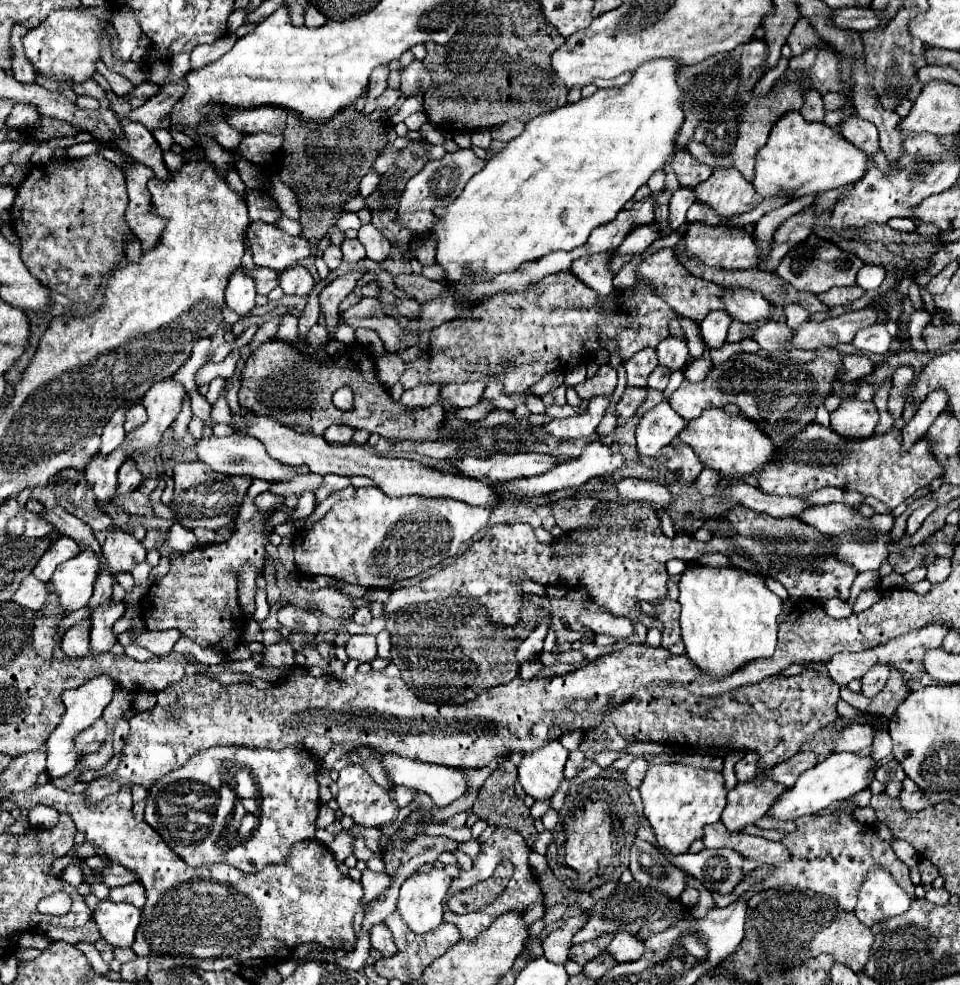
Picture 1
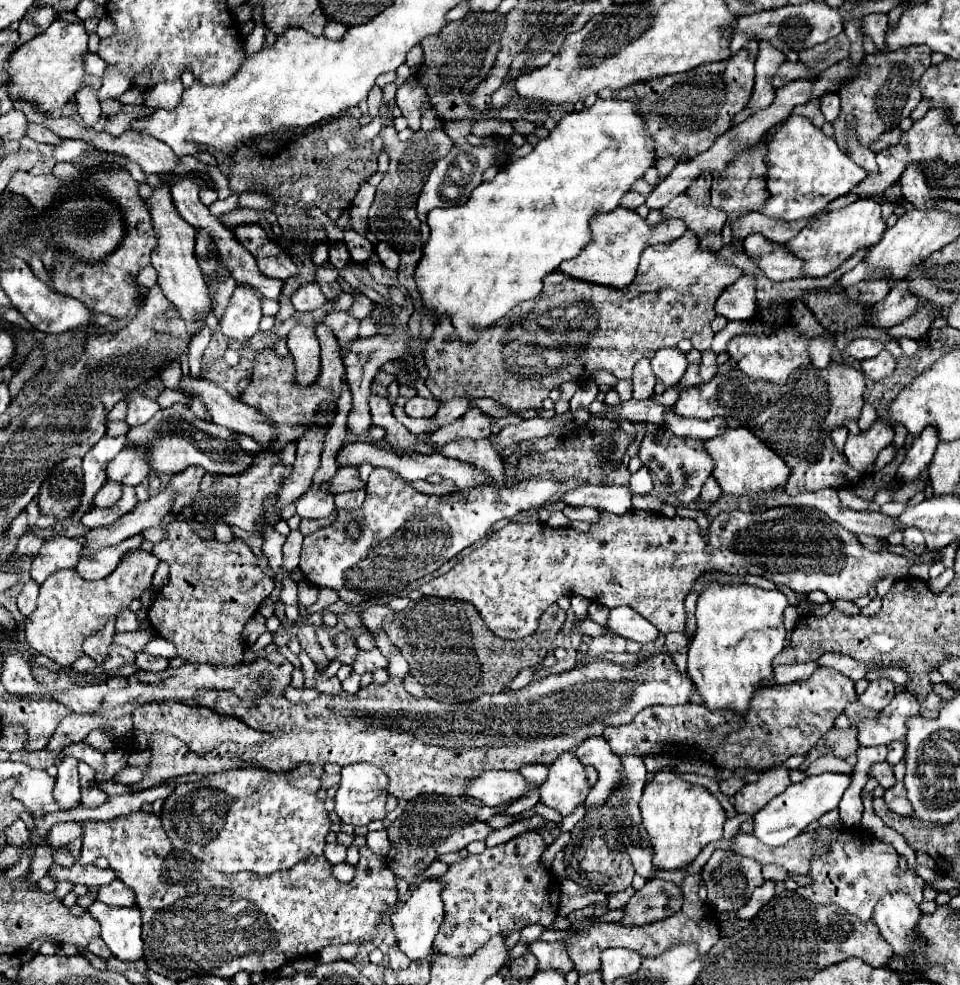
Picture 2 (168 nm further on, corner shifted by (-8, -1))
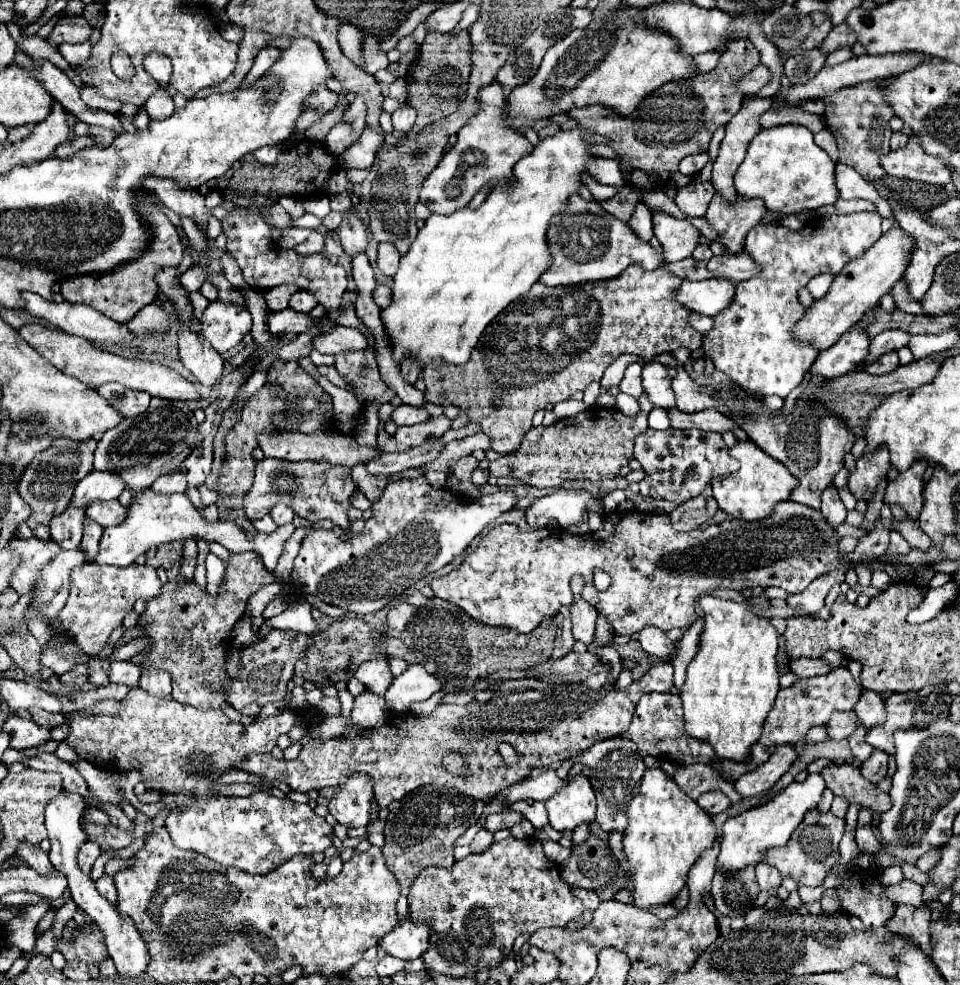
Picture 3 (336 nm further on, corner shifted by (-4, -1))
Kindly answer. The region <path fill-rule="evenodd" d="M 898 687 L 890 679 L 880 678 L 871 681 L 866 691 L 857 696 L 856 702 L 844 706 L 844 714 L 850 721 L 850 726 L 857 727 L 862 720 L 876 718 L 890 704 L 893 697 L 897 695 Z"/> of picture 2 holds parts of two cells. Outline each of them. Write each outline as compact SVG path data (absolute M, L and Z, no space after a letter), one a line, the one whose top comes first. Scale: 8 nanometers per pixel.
M880 678L877 681L871 681L866 688L866 691L861 696L857 696L857 700L872 711L877 711L879 714L890 704L893 697L897 695L898 687L890 679Z
M860 701L848 703L847 706L844 706L843 710L846 717L850 721L850 726L857 727L862 720L866 720L868 718L876 718L879 716L877 711L872 711L872 709L868 709L864 707Z

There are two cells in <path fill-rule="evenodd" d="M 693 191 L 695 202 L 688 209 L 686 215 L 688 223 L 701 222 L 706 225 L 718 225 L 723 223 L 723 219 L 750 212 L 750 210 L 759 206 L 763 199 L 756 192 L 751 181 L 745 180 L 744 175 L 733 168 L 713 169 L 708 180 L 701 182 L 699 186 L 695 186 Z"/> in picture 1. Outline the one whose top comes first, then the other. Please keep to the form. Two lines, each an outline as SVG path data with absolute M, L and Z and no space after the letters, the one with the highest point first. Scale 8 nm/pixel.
M715 168L708 180L693 188L695 200L712 206L723 219L750 212L762 203L763 197L739 170Z
M698 200L691 204L686 218L688 223L701 222L706 225L723 223L723 216L719 216L716 210L712 209L712 206Z

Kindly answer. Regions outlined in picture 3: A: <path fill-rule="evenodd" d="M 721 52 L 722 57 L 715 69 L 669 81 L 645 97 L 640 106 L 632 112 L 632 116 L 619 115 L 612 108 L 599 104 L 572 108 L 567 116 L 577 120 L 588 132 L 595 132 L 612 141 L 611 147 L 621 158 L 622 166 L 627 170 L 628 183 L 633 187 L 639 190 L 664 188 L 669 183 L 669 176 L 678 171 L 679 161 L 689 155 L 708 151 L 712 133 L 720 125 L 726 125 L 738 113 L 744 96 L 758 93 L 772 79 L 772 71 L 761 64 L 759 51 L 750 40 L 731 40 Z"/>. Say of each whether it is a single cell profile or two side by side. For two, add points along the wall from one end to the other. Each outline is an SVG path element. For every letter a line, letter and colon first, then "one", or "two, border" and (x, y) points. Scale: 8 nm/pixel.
A: two, border (760, 64), (754, 66), (736, 83), (736, 86), (744, 95)

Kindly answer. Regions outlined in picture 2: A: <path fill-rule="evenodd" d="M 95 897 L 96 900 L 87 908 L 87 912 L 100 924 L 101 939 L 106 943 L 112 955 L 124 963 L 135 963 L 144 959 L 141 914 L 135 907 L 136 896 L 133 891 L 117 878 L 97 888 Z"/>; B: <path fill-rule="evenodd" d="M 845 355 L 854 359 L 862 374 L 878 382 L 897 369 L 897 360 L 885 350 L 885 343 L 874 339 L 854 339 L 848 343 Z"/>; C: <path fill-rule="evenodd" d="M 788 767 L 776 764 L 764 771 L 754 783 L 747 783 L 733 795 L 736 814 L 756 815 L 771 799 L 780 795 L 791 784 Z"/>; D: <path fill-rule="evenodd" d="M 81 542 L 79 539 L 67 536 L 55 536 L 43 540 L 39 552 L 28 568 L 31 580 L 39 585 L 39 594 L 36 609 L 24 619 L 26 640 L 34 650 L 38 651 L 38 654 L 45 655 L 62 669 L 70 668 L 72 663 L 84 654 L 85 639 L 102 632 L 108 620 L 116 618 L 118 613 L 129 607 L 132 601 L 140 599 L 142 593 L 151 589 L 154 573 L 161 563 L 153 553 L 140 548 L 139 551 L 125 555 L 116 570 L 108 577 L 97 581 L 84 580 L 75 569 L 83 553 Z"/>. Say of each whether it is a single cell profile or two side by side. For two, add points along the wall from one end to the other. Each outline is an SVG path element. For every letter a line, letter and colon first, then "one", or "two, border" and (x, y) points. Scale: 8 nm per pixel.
A: two, border (96, 900), (101, 900), (116, 907), (134, 907)
B: two, border (884, 350), (882, 349), (873, 357), (861, 360), (857, 364)
C: one
D: two, border (74, 568), (57, 570), (39, 585)

